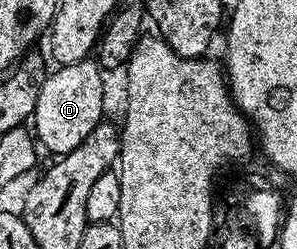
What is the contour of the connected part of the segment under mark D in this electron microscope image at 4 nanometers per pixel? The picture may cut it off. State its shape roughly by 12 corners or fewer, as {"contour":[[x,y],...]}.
{"contour":[[92,59],[45,78],[32,118],[37,142],[68,155],[104,116]]}

